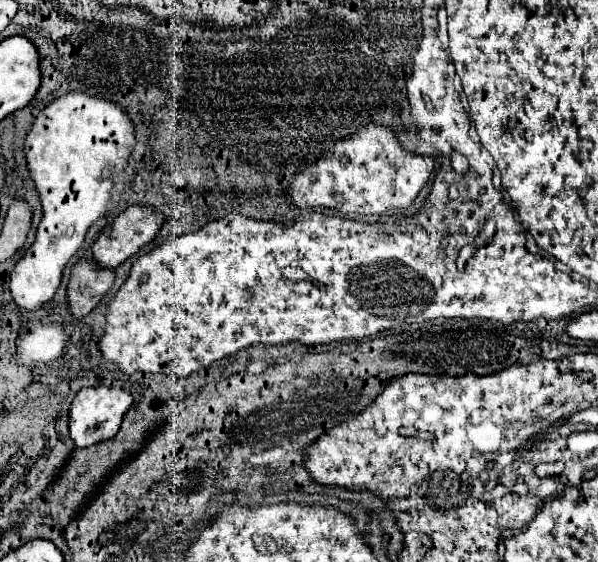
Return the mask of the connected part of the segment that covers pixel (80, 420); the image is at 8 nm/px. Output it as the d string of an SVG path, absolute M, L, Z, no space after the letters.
M86 387L80 389L76 399L70 405L70 437L78 447L90 447L94 443L112 439L118 429L124 413L132 405L132 393L120 387Z

